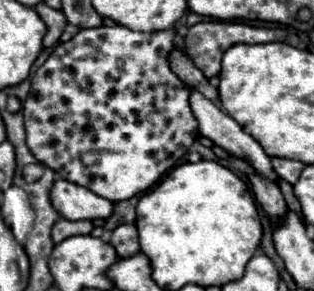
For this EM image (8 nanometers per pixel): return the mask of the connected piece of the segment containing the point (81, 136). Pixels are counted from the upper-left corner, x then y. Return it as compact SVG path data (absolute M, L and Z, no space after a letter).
M113 25L113 27L95 27L95 29L81 29L71 41L67 43L59 43L53 53L49 55L49 59L37 69L37 73L31 79L31 91L23 103L23 117L25 117L25 131L27 131L27 147L31 149L31 153L37 157L37 161L41 161L43 165L51 167L55 173L59 173L63 179L77 183L81 187L91 189L93 193L117 203L123 199L131 199L137 193L147 191L151 185L155 185L185 153L187 149L193 145L193 141L197 139L199 131L197 131L197 119L191 111L189 105L189 95L191 95L191 87L187 83L183 83L169 67L169 53L173 51L173 37L175 31L167 29L167 31L155 31L155 33L139 33L139 31L131 31L127 27L121 25Z

